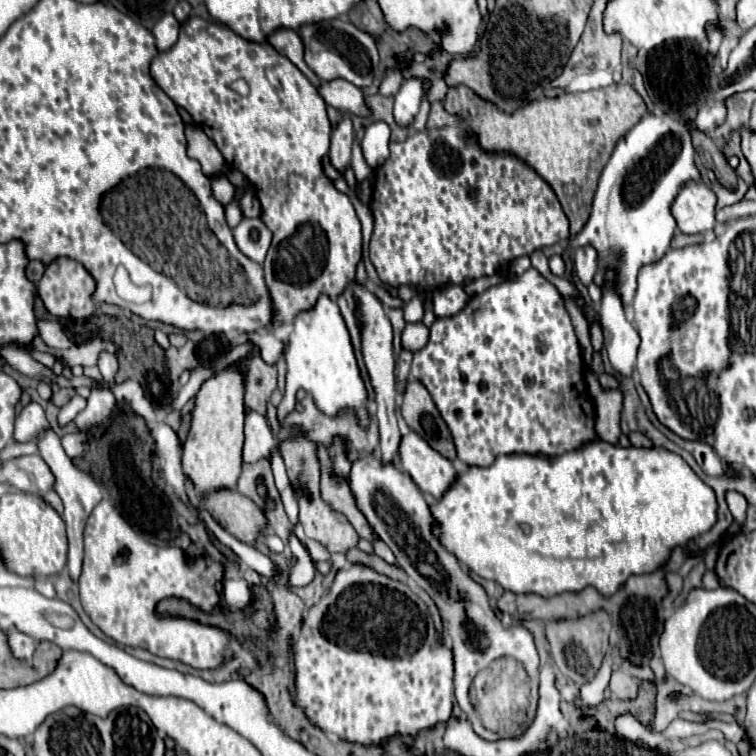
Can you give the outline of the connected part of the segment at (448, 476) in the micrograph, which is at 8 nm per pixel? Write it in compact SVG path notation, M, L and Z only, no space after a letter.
M415 431L403 435L399 445L401 469L411 475L415 485L431 499L441 499L457 481L457 471L449 459L433 451Z

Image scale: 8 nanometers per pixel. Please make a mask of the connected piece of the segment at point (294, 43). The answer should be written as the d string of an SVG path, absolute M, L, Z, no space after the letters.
M277 29L268 37L268 42L282 55L287 55L313 83L317 83L319 79L307 69L307 65L303 63L303 43L296 31L291 29Z

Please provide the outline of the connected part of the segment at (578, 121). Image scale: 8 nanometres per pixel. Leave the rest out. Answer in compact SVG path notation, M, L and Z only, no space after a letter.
M613 83L587 93L563 93L553 99L533 101L507 115L489 101L479 99L465 85L455 85L445 97L445 109L471 119L471 133L477 135L485 151L505 151L531 165L555 191L569 219L569 243L583 229L591 213L591 201L603 165L617 141L639 123L647 105L627 83Z

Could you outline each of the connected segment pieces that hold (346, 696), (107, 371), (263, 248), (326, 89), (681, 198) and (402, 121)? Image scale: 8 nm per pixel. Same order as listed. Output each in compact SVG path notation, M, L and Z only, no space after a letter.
M349 565L347 569L339 569L331 589L321 595L321 599L307 611L307 617L301 623L299 635L291 639L289 645L293 653L293 673L295 673L295 705L303 709L307 719L329 733L339 735L339 739L347 743L375 743L375 745L385 745L391 737L401 735L401 737L417 737L425 729L433 729L439 723L447 723L453 715L453 655L451 651L443 645L441 639L437 639L437 629L433 623L433 617L429 613L427 603L411 591L409 585L389 579L387 575L377 573L373 567L367 565Z
M103 353L101 359L99 359L99 369L101 369L101 375L107 383L113 383L113 377L117 373L117 357L111 355L111 353Z
M241 219L241 223L233 229L233 239L243 255L247 255L255 263L263 263L269 251L269 243L273 233L265 227L261 219Z
M335 79L329 83L321 83L319 89L321 97L325 99L327 105L333 105L335 109L349 113L349 115L357 115L357 117L369 117L371 109L365 103L365 95L359 87L353 87L353 83L345 81L345 79Z
M687 183L677 195L671 213L683 233L705 233L715 227L717 197L705 183Z
M405 79L399 93L395 95L395 107L393 107L395 123L399 127L407 127L407 129L411 127L415 115L419 113L421 97L423 97L421 79Z

